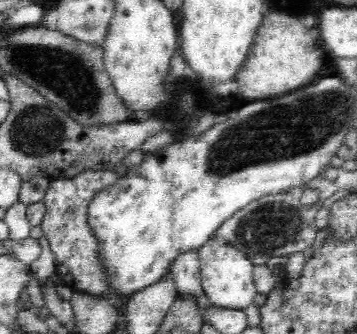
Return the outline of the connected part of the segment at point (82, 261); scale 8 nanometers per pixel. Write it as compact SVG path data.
M88 170L74 178L53 180L43 200L45 215L40 224L43 235L55 254L56 274L60 283L66 284L77 292L104 296L110 301L113 301L113 296L105 290L105 284L101 282L99 276L95 242L86 222L86 213L92 195L103 186L109 185L116 177L118 175L114 170Z

